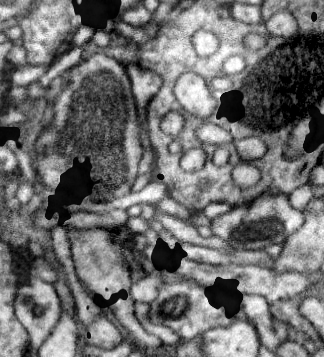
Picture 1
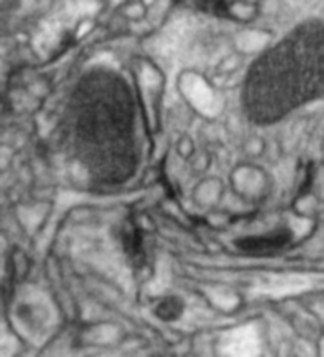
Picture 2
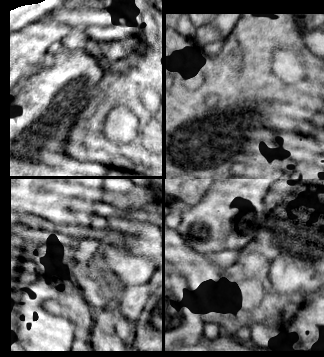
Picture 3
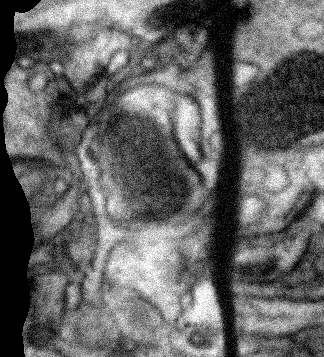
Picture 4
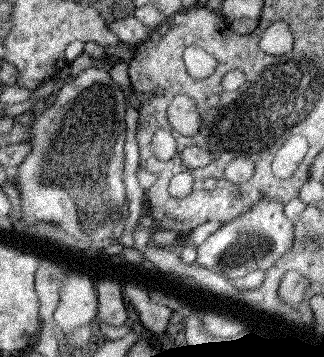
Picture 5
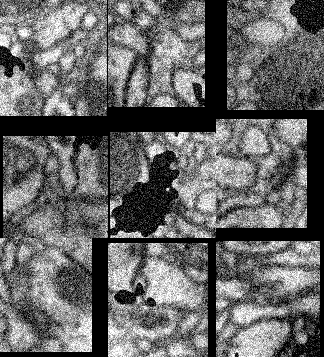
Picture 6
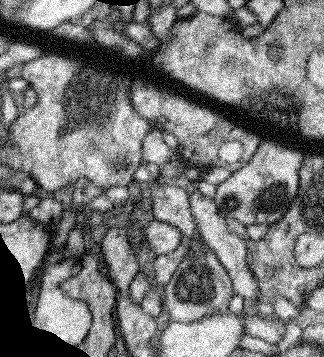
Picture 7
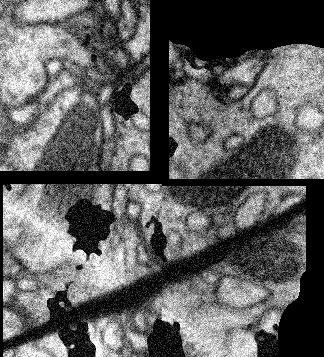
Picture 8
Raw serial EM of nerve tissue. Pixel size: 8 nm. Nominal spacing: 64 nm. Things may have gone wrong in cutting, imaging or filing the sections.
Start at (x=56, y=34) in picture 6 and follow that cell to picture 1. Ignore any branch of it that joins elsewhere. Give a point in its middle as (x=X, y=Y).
(x=61, y=8)

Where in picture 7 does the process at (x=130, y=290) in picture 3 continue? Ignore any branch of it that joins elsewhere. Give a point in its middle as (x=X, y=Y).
(x=165, y=266)

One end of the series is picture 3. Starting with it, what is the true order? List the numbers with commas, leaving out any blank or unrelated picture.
3, 7, 8, 5, 1, 2, 4, 6

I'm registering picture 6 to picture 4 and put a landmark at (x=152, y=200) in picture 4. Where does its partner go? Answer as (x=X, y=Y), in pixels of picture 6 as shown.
(x=114, y=181)

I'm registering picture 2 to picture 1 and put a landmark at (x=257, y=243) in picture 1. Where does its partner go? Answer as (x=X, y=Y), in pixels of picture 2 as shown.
(x=262, y=248)

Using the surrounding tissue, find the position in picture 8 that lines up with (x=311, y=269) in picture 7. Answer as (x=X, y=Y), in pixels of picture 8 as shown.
(x=232, y=312)

